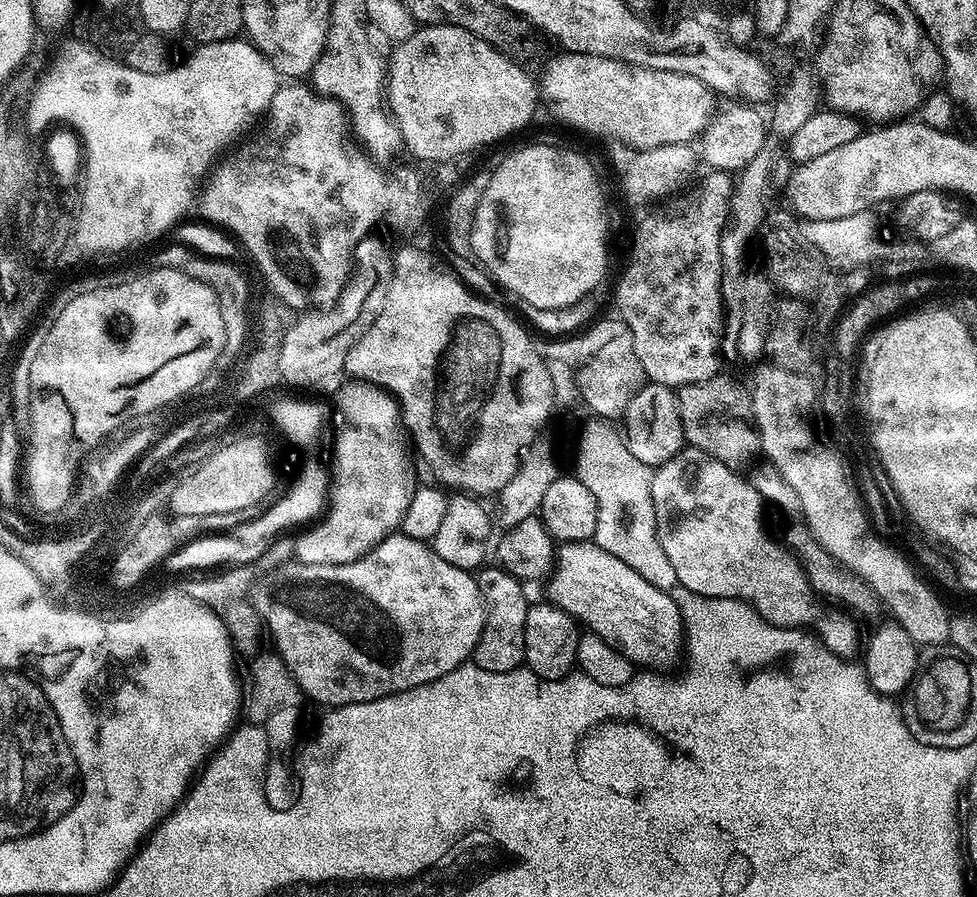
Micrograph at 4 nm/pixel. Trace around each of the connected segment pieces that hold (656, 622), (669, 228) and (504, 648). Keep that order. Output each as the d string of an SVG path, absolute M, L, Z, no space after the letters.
M595 542L561 543L554 567L547 577L547 584L547 599L551 603L573 616L577 625L593 632L610 646L619 648L633 665L643 666L648 670L664 670L667 669L667 664L675 662L679 652L681 655L682 643L686 638L686 620L683 615L680 617L680 608L672 597L673 593L646 582L646 578L642 578L638 570L630 570L630 566L622 562L622 558L614 558L614 554L602 550L602 546Z
M712 170L707 174L687 190L657 203L652 209L657 208L637 226L632 257L616 284L617 313L630 328L645 377L673 390L708 380L721 371L720 339L723 341L726 336L722 244L732 211L734 180L727 171Z
M499 566L488 567L481 567L478 572L480 593L484 599L484 629L478 638L474 662L482 670L505 672L524 664L524 631L530 597L524 593L525 585L515 576Z

